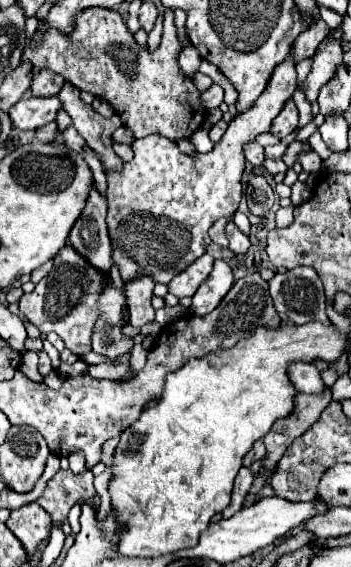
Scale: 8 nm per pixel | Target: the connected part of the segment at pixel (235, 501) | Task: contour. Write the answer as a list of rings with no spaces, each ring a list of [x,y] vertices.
[[[242,466],[242,468],[240,468],[240,472],[238,472],[238,476],[236,476],[236,482],[234,482],[234,490],[232,490],[232,504],[222,512],[222,516],[224,516],[224,518],[230,518],[236,510],[240,510],[240,508],[242,508],[244,496],[248,494],[248,490],[250,490],[250,486],[252,486],[252,482],[254,482],[254,472],[252,472],[250,468]]]

